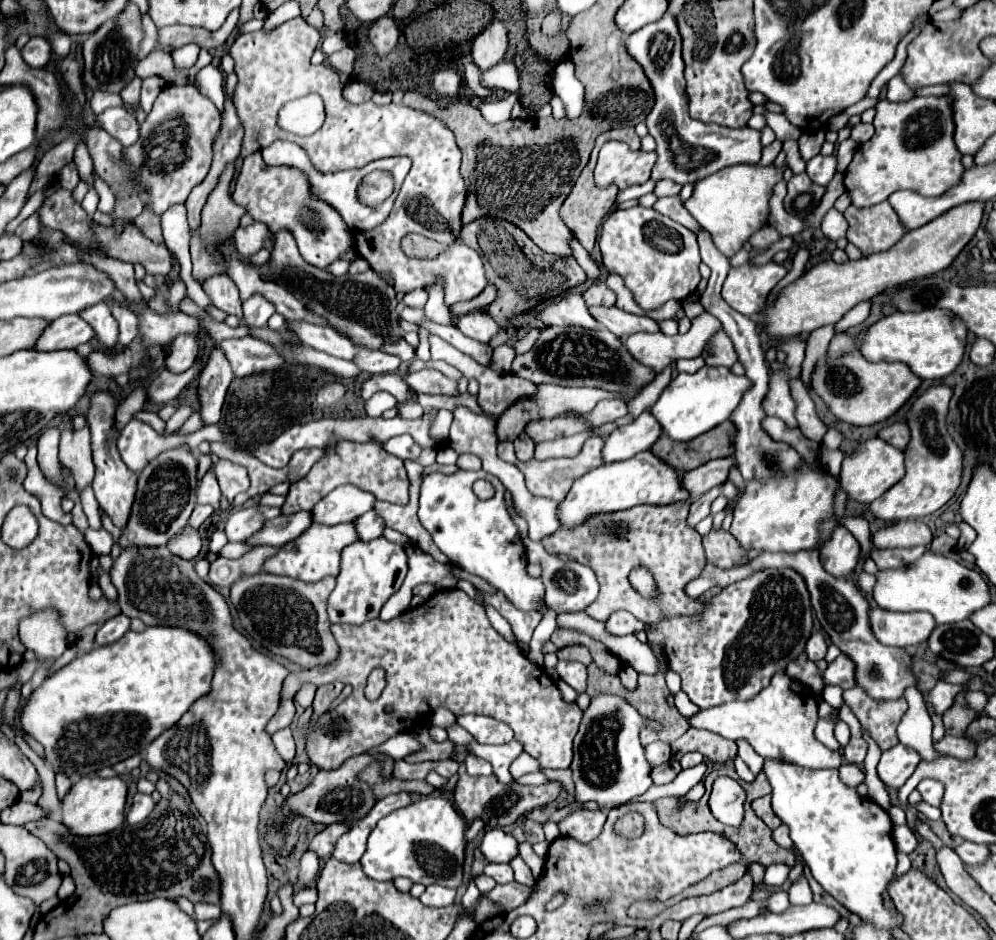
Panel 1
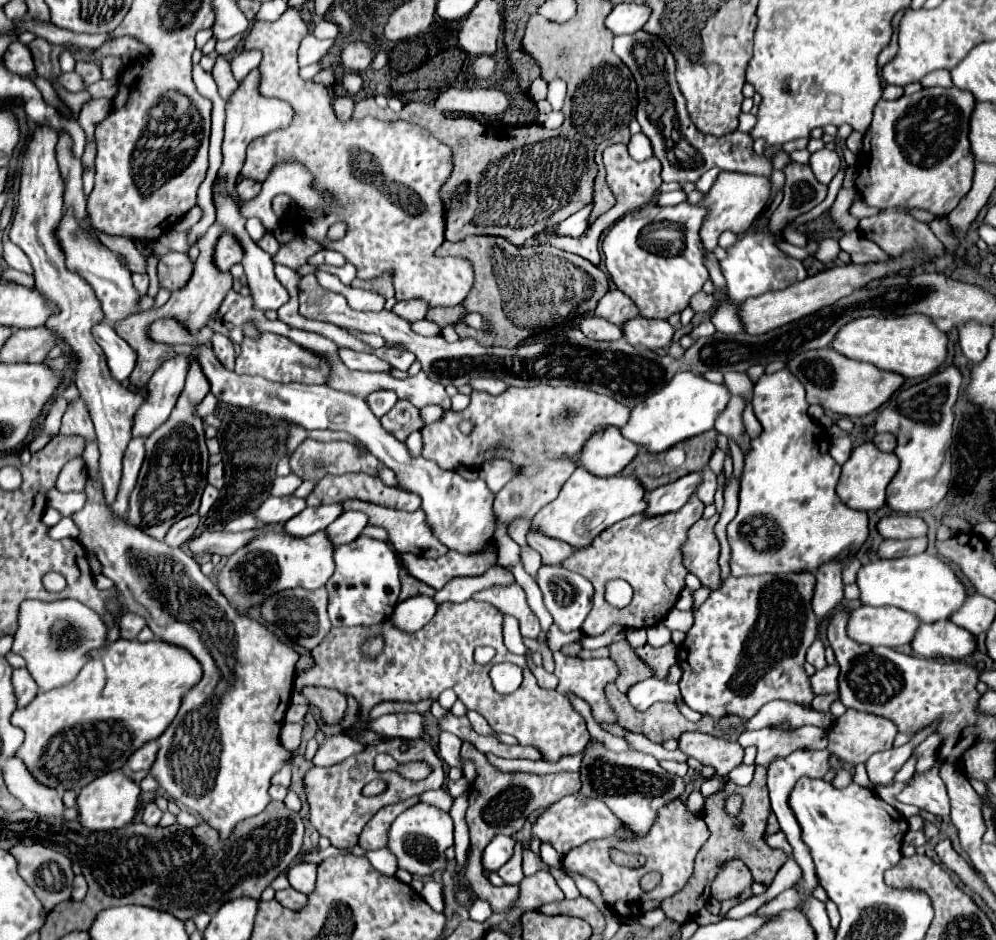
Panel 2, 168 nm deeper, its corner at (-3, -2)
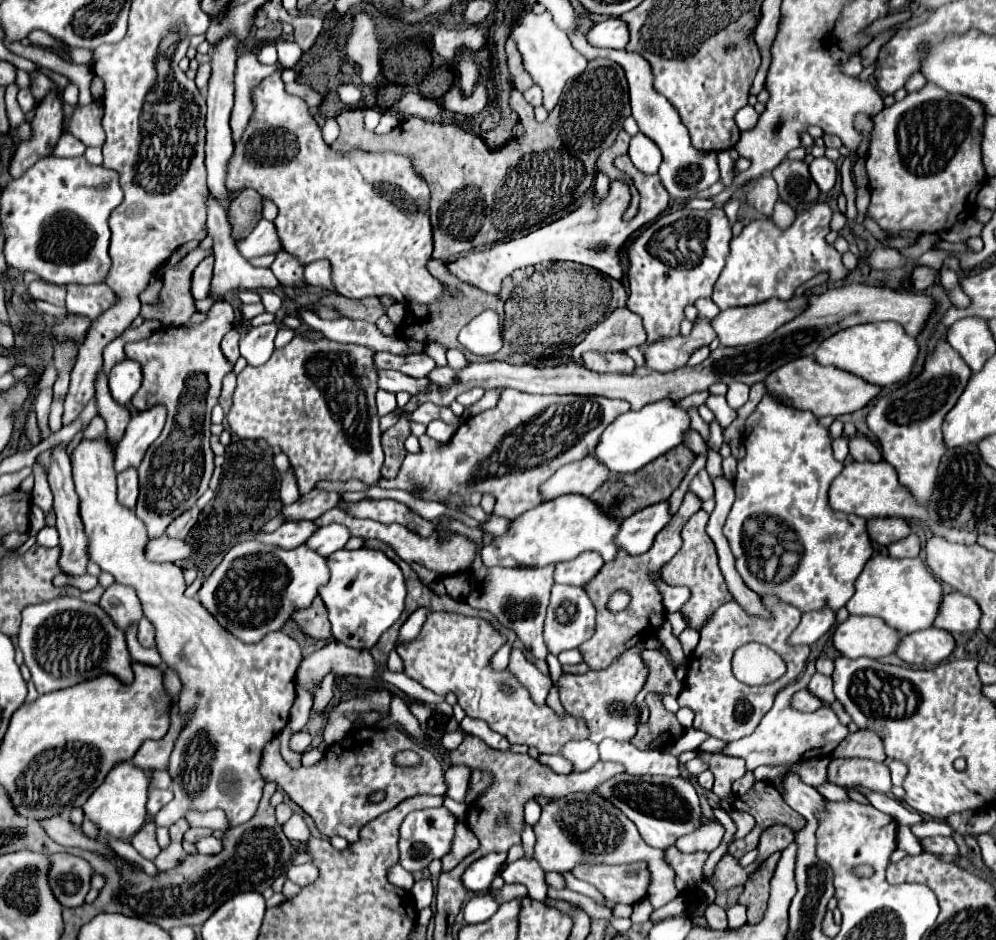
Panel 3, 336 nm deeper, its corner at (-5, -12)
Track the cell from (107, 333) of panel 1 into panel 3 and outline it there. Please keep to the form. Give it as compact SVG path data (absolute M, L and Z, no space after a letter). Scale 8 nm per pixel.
M125 358L117 362L111 372L109 372L109 388L111 396L119 404L129 404L131 396L139 390L141 386L141 366L139 362Z

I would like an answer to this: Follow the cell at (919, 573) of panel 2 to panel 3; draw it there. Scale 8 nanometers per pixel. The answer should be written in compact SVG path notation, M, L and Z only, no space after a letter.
M879 554L865 564L861 576L855 582L855 594L847 602L847 610L849 614L857 616L879 616L889 626L895 626L899 632L907 634L931 628L935 614L939 614L941 600L941 582L931 574L921 558L889 558L887 554Z

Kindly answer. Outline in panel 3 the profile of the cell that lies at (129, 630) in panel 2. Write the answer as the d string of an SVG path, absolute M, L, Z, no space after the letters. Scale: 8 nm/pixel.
M141 618L139 628L137 628L137 638L139 638L141 646L145 646L145 648L155 646L155 628L147 618Z

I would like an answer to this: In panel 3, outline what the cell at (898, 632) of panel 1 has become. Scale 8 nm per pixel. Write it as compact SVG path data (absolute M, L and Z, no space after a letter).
M849 616L837 626L833 644L847 658L883 658L895 652L903 634L875 616Z

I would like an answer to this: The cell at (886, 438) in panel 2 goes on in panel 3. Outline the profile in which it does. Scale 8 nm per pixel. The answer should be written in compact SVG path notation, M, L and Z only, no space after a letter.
M855 436L849 440L849 454L857 462L881 462L881 450L875 446L875 443L863 436Z

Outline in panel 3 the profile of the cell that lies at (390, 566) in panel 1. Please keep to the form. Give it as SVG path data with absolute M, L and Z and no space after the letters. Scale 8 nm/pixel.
M359 548L359 550L339 550L327 558L331 578L329 582L319 590L319 596L323 598L327 610L329 610L329 622L335 640L353 646L353 648L373 648L373 644L381 638L381 634L401 616L403 602L405 602L405 580L399 570L399 566L389 560L383 552L371 550L371 548Z

